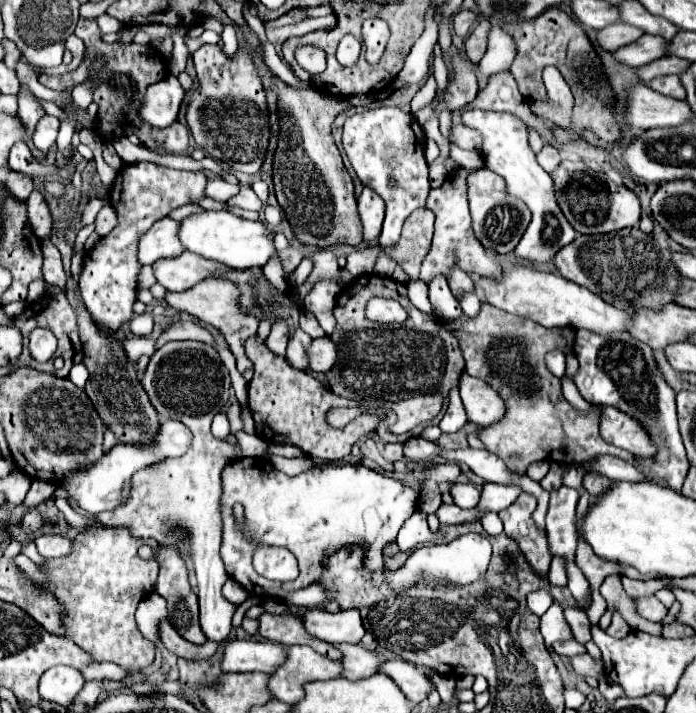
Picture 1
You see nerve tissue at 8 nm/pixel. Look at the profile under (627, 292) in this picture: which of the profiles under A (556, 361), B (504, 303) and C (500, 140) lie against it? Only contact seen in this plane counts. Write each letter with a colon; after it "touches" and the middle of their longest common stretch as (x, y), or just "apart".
A: apart
B: touches (592, 291)
C: touches (562, 247)

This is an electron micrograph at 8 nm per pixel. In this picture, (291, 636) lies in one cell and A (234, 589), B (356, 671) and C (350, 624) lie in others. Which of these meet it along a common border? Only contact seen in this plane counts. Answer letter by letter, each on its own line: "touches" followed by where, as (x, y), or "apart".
A: apart
B: touches (338, 651)
C: touches (312, 634)

